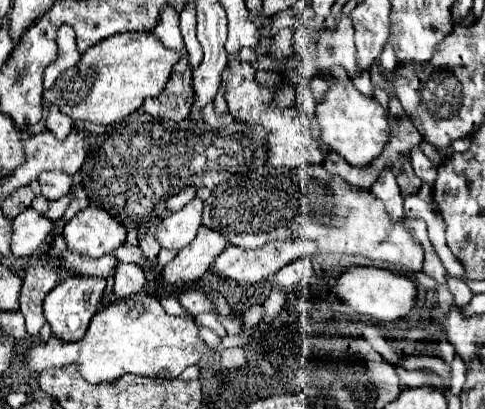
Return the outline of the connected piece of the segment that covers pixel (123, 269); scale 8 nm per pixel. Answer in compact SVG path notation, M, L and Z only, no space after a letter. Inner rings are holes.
M120 263L116 269L116 277L114 277L114 293L118 299L126 299L130 295L136 295L144 289L146 279L144 273L138 265L128 265L128 263Z

